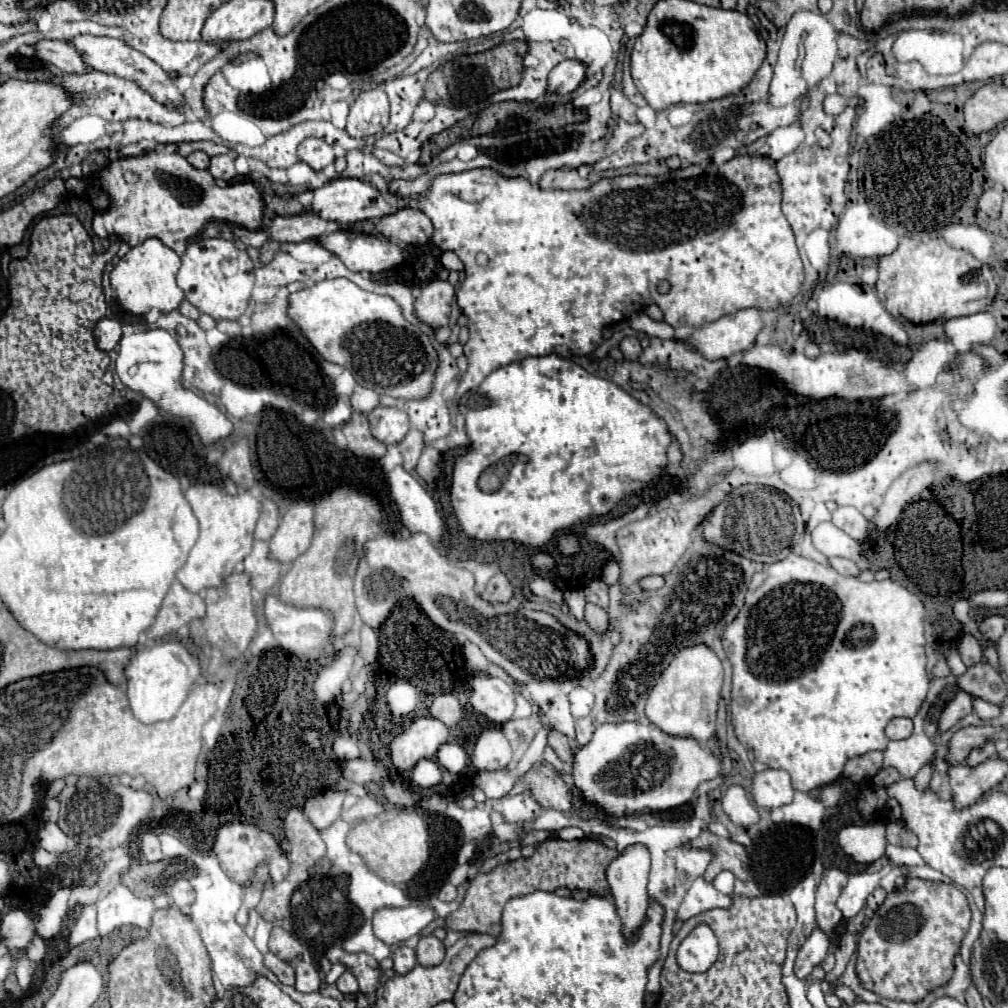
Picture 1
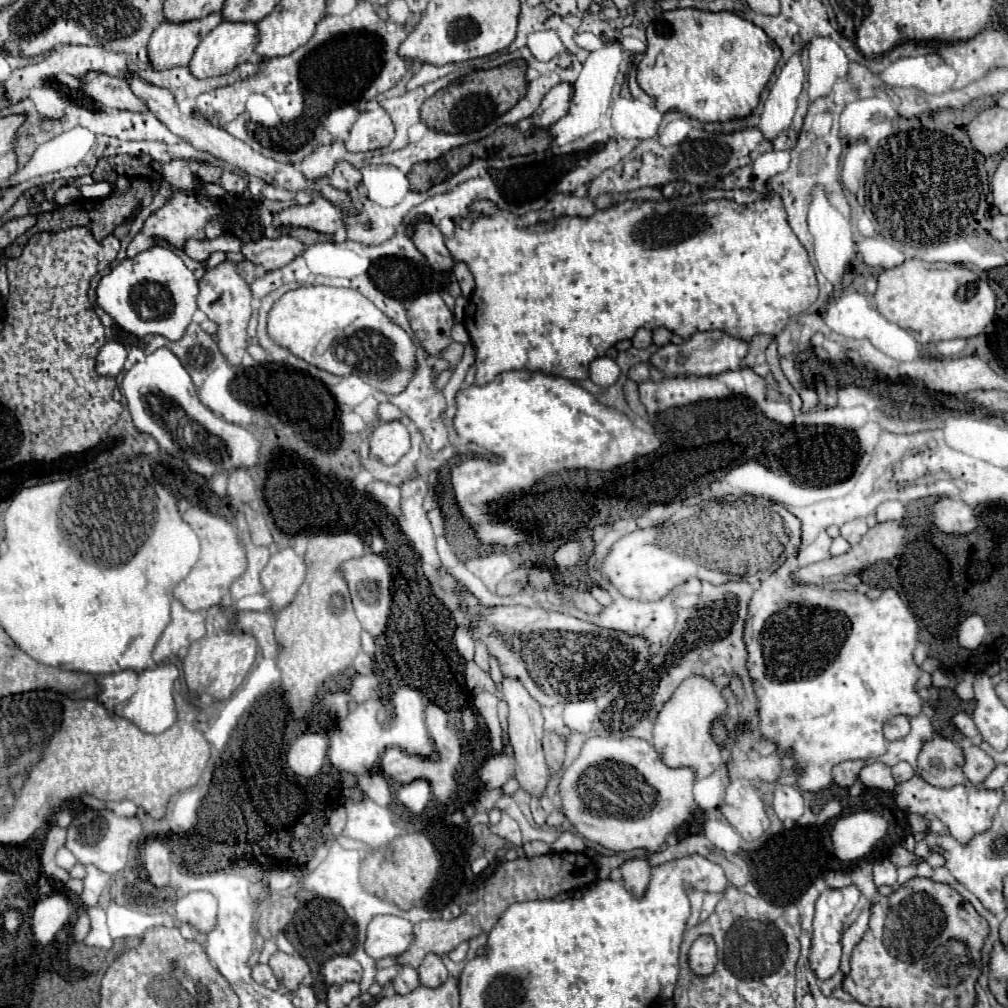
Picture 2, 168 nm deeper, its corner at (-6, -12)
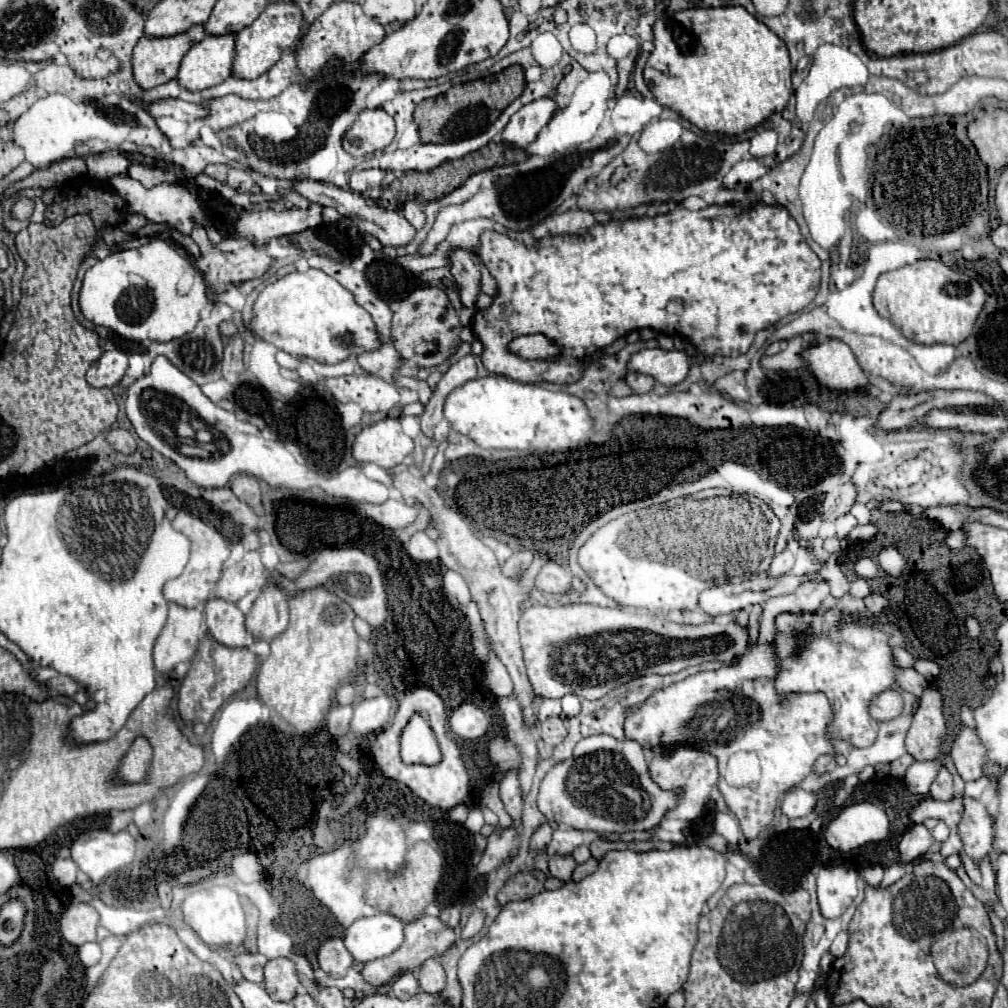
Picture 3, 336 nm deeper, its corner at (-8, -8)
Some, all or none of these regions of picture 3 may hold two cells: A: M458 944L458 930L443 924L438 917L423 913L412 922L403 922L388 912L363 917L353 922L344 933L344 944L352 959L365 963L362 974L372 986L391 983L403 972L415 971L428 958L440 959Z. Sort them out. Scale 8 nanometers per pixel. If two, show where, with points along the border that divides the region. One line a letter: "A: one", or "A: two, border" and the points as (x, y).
A: two, border (406, 922), (404, 925), (404, 938), (400, 946), (382, 957), (365, 963)

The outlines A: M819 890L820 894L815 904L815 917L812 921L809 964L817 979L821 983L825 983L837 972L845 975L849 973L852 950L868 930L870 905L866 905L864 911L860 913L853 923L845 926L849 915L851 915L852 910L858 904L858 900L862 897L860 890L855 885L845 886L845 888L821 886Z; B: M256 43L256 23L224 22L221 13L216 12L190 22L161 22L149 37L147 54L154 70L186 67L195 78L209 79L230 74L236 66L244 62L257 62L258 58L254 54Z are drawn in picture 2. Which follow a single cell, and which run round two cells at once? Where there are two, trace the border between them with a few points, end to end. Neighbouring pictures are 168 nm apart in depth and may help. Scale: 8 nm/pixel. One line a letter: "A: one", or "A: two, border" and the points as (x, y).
A: two, border (845, 926), (840, 937), (841, 955), (838, 963), (839, 971)
B: two, border (222, 21), (196, 45), (186, 66)

